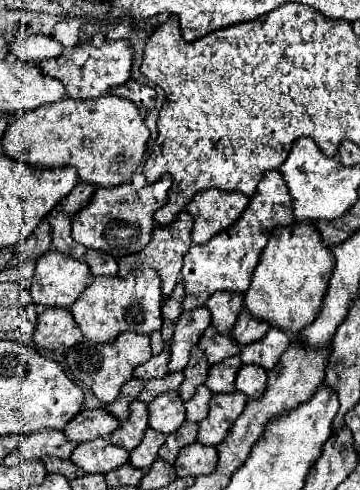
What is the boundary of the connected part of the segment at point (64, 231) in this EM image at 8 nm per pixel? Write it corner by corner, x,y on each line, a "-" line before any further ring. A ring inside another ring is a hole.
55,208
55,210
51,210
51,214
47,214
45,220
51,226
53,248
59,252
71,254
73,258
83,258
87,248
71,238
71,218
61,208

